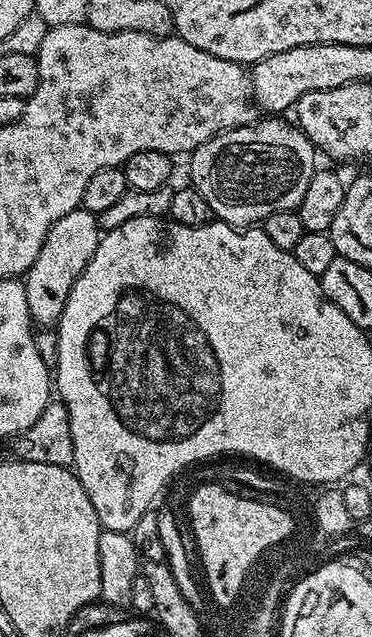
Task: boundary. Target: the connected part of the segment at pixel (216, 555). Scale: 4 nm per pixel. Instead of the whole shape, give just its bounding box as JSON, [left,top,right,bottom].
[187,488,278,608]

